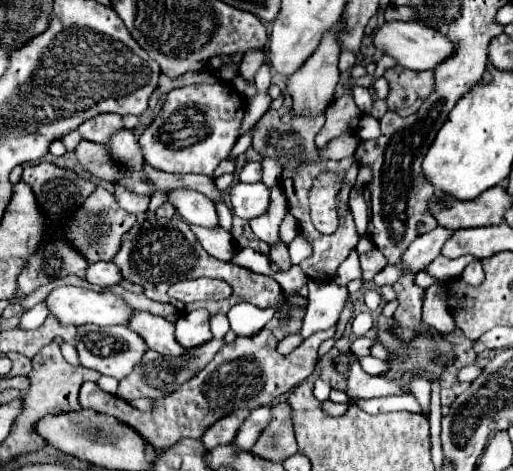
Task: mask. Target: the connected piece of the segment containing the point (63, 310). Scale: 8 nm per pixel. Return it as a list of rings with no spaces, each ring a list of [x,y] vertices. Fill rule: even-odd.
[[[59,286],[55,288],[45,304],[49,306],[51,314],[59,318],[61,324],[73,324],[73,326],[81,326],[81,324],[95,324],[95,326],[127,326],[133,314],[133,308],[117,294],[113,292],[95,292],[95,290],[87,290],[87,288],[77,288],[77,286]]]

